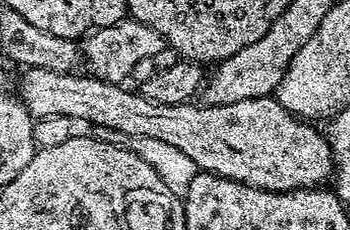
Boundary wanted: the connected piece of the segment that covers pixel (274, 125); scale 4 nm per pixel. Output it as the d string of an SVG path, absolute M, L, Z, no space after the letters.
M25 68L21 72L22 80L18 83L16 94L25 105L26 110L35 120L42 121L49 115L63 115L66 119L83 119L86 123L95 123L98 127L107 127L118 131L119 136L143 135L157 137L168 145L176 145L180 153L189 157L199 172L208 175L220 175L225 179L240 181L256 189L269 191L295 191L300 187L317 187L331 178L334 170L334 159L330 155L330 143L323 132L317 131L313 122L289 112L274 97L252 97L248 101L232 101L232 105L197 105L194 101L176 105L160 105L148 101L137 90L129 91L126 85L110 83L93 74L52 73L52 69Z

